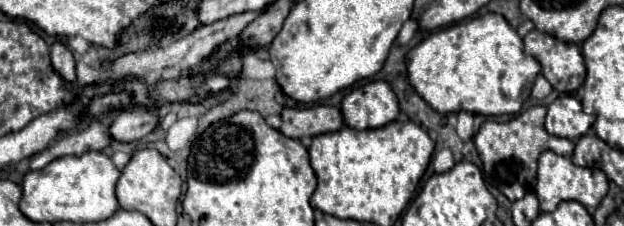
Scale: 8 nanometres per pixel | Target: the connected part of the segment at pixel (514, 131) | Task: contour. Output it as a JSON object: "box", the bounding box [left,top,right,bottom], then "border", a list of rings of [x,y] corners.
{"box":[474,107,574,201],"border":[[[530,107],[516,115],[514,119],[500,123],[500,121],[484,121],[474,135],[476,149],[482,159],[482,169],[484,169],[484,179],[492,187],[500,189],[510,201],[516,201],[524,193],[534,191],[534,181],[536,181],[536,161],[542,151],[550,149],[558,155],[572,155],[574,145],[570,139],[554,137],[548,135],[544,129],[544,117],[546,117],[546,107]]]}

